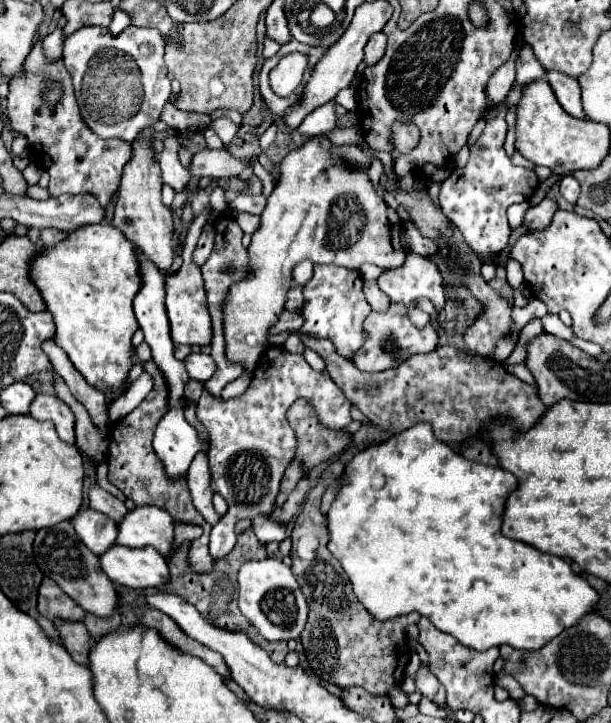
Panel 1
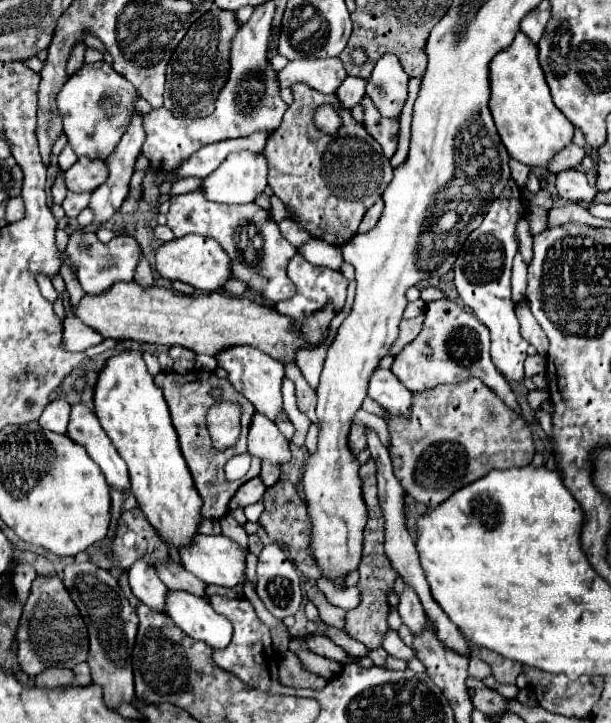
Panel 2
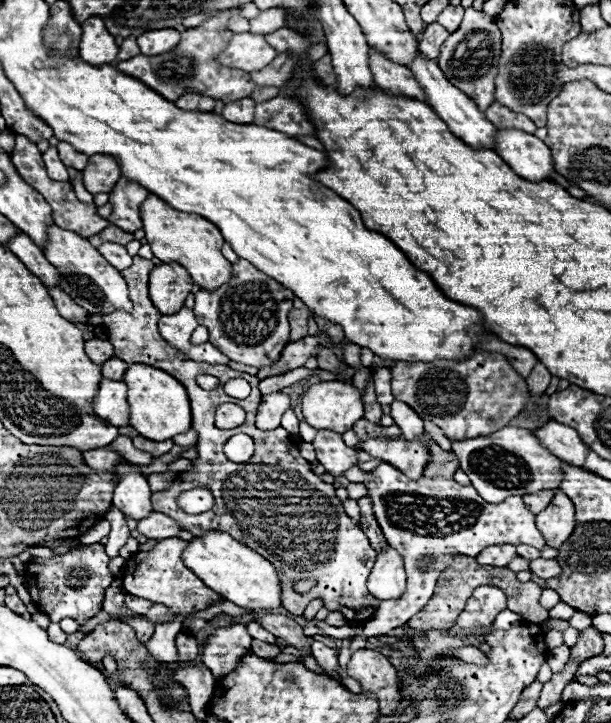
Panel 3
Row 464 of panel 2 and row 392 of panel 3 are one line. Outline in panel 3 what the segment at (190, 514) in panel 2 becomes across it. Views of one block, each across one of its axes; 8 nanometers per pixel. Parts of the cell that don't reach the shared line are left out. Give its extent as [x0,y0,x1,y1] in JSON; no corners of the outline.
[124,364,192,442]

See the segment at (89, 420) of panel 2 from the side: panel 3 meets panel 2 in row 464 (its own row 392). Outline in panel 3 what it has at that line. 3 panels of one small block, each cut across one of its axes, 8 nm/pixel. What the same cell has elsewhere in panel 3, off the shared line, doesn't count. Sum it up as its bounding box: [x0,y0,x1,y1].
[94,380,130,426]

